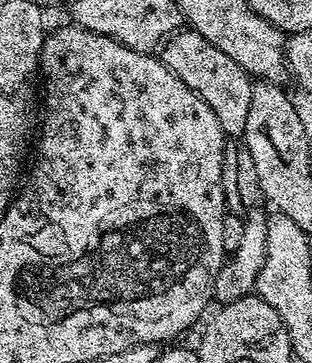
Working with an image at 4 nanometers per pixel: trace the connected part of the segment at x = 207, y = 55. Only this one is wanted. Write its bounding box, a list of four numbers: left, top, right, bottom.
[157,28,253,135]

